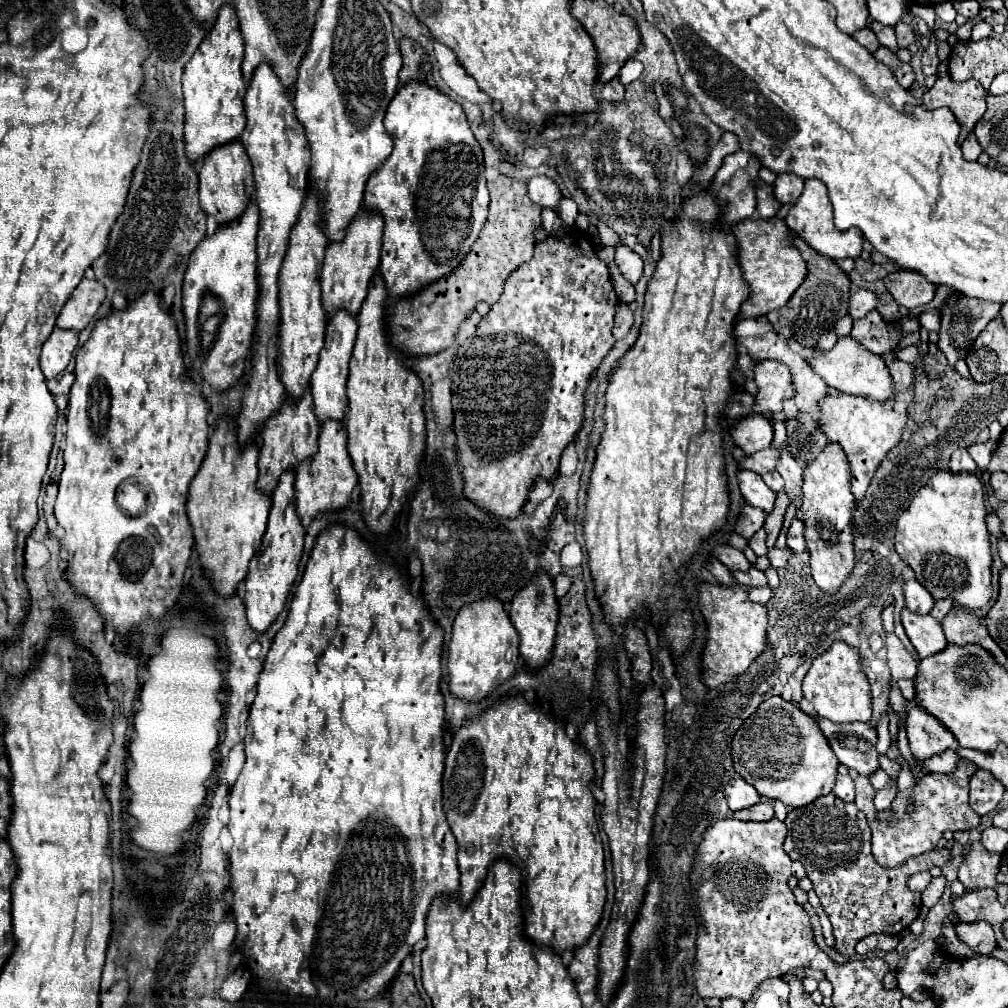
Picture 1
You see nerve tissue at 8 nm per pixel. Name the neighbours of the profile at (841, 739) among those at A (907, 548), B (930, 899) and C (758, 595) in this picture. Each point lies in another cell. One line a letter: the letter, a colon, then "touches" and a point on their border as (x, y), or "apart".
A: apart
B: apart
C: apart

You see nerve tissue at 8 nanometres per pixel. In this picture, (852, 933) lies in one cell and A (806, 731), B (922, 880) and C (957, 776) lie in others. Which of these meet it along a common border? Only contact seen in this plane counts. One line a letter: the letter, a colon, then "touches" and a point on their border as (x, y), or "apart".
A: touches (810, 802)
B: touches (909, 878)
C: touches (870, 844)

